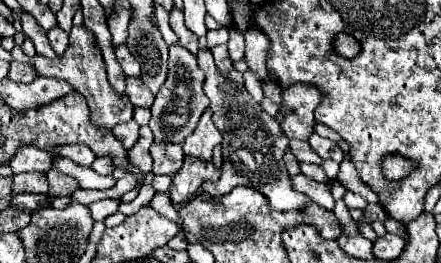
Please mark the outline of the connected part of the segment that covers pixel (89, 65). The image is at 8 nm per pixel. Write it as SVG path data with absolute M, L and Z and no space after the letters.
M73 26L69 34L70 44L65 53L59 58L45 58L45 56L33 56L29 58L29 62L35 66L37 72L41 72L41 76L55 76L55 78L63 78L69 84L75 84L77 92L81 92L87 98L89 110L91 110L91 122L97 128L103 130L113 130L113 126L121 124L121 122L129 122L133 118L133 104L129 102L129 98L123 94L119 96L117 92L113 92L113 88L107 82L107 72L105 72L105 62L101 58L96 36L87 28L82 26Z

